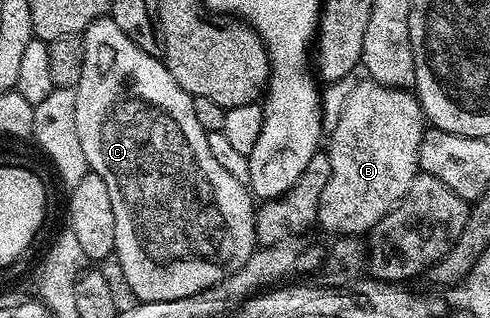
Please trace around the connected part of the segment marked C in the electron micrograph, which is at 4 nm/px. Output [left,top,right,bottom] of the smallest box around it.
[75,16,259,302]

